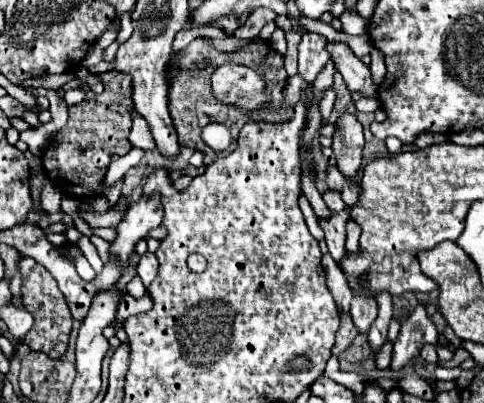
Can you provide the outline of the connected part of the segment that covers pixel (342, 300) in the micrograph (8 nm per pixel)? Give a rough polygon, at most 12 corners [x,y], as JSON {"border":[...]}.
{"border":[[329,253],[321,265],[341,313],[349,313],[353,293],[347,287],[343,271]]}

